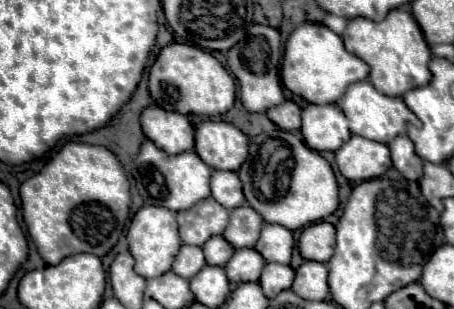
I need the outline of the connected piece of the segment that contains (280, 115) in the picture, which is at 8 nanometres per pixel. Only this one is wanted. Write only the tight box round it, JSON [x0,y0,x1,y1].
[268,100,300,130]

